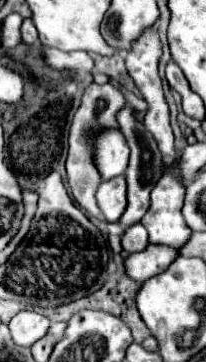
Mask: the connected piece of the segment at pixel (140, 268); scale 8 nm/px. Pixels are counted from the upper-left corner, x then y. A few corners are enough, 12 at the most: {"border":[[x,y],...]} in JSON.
{"border":[[149,245],[125,259],[129,279],[143,283],[177,257],[175,247]]}

